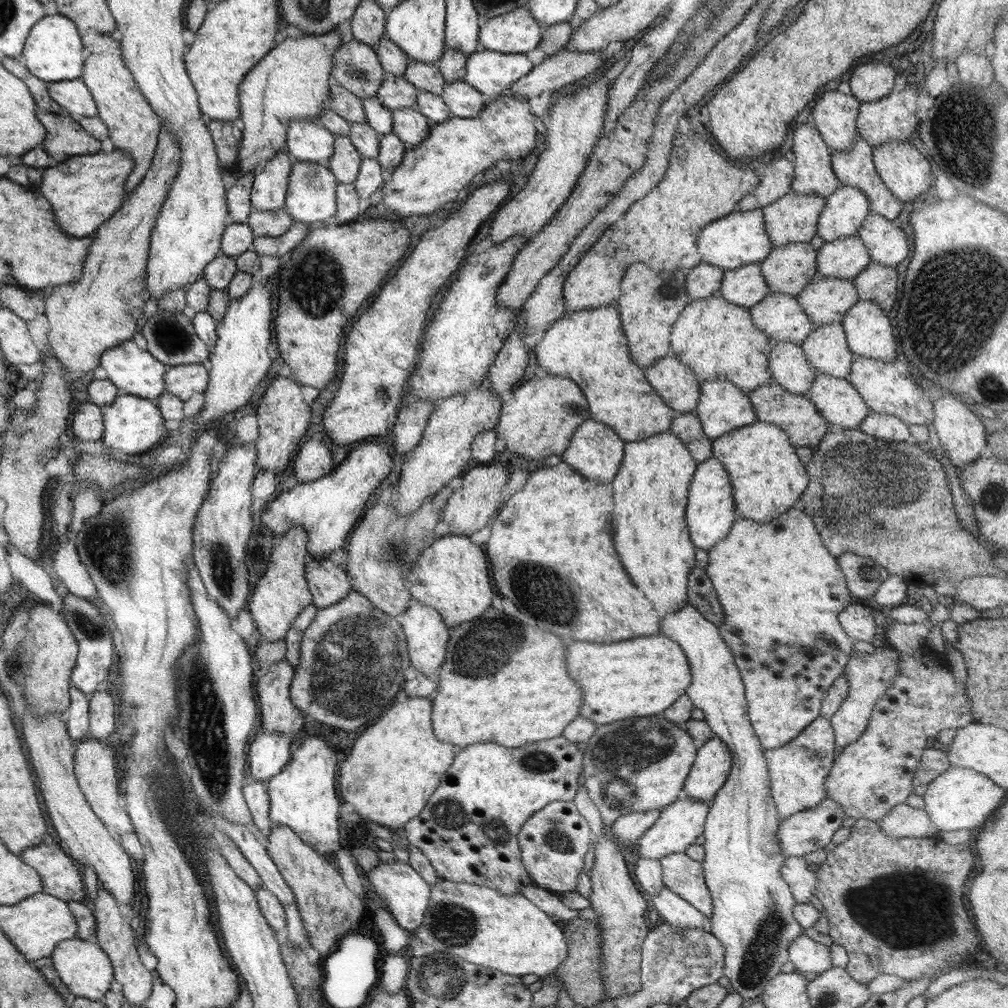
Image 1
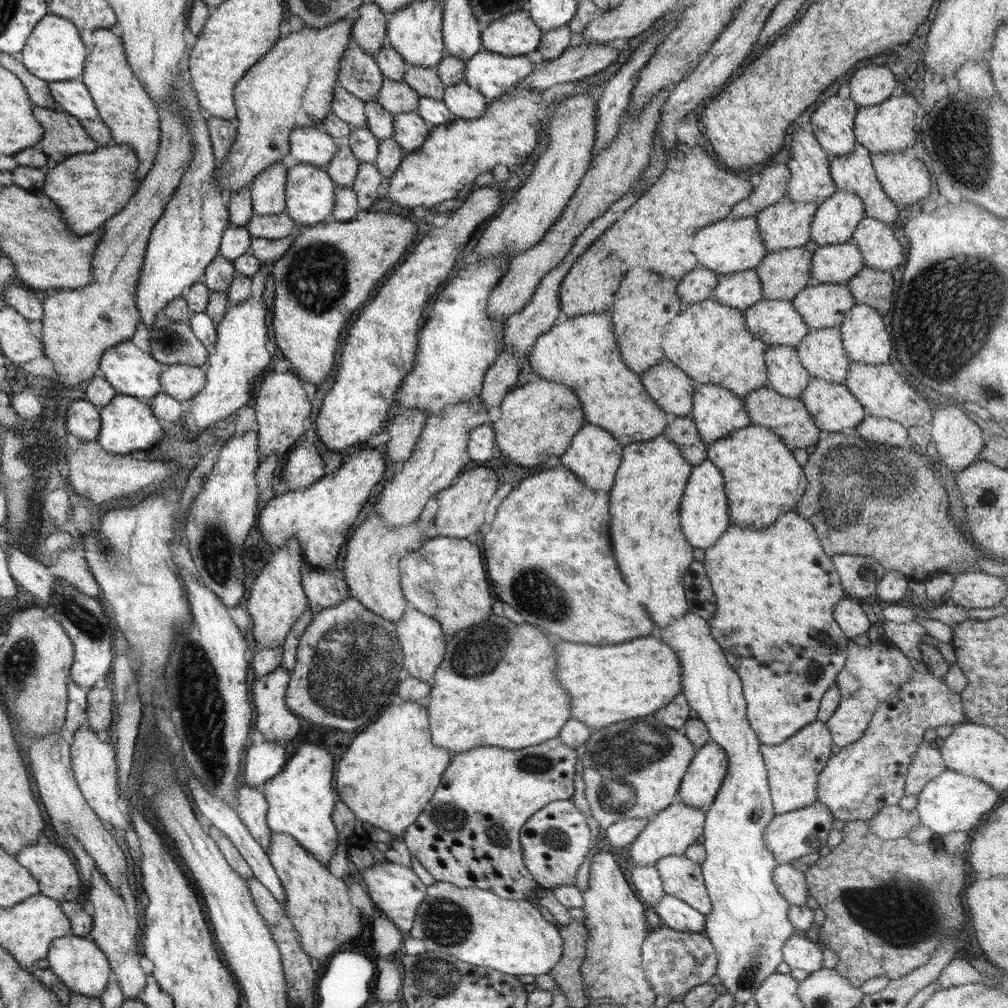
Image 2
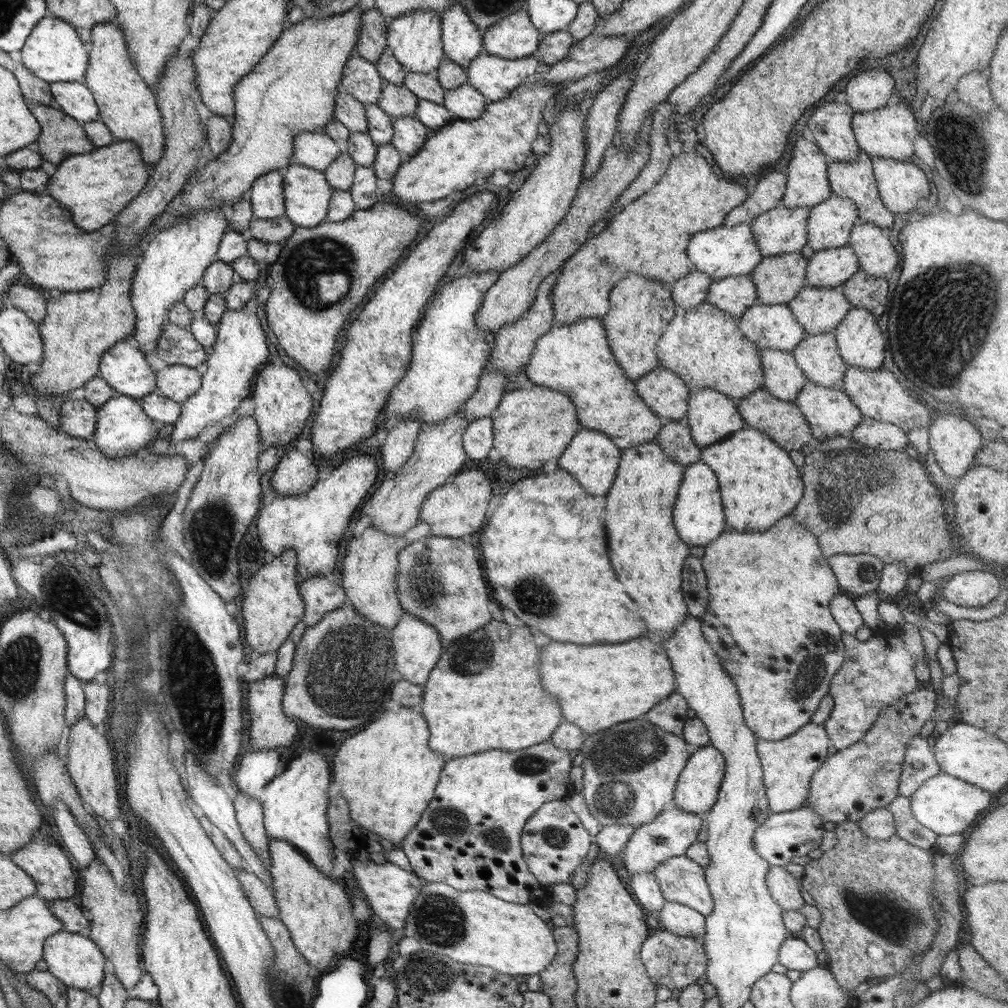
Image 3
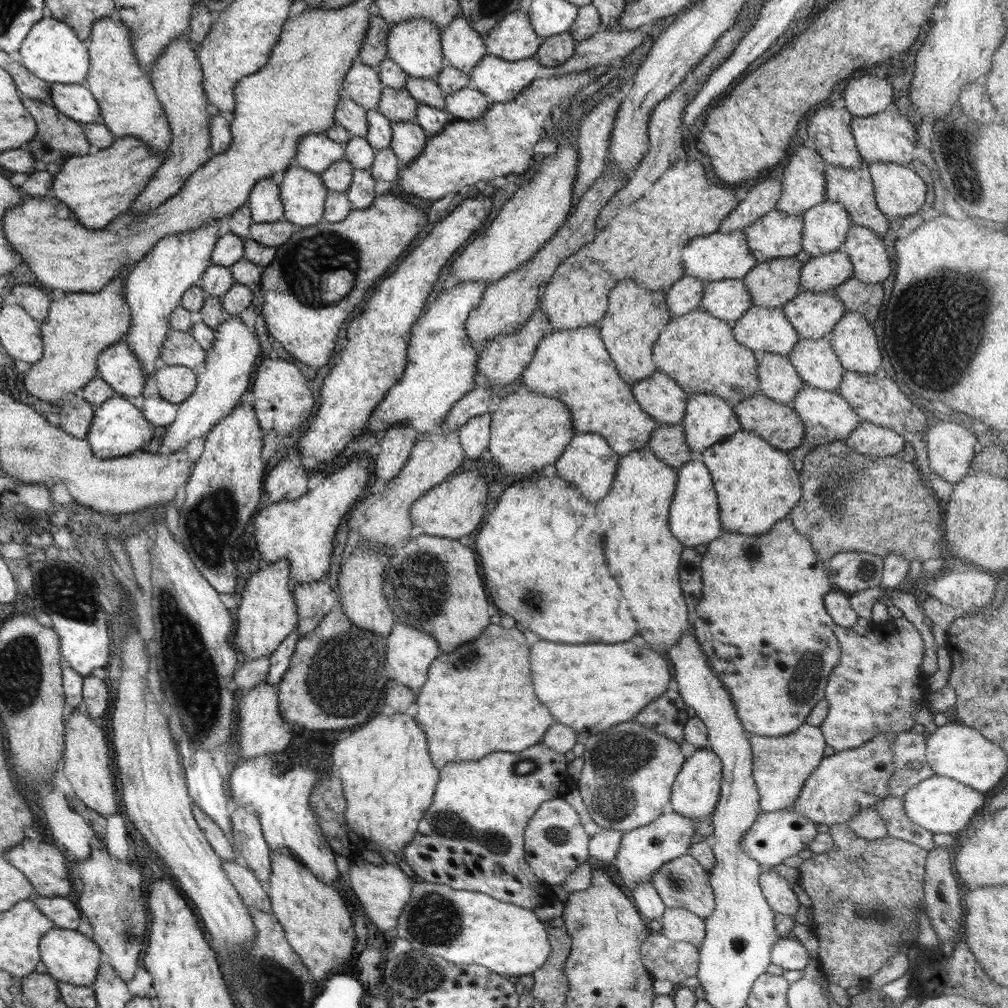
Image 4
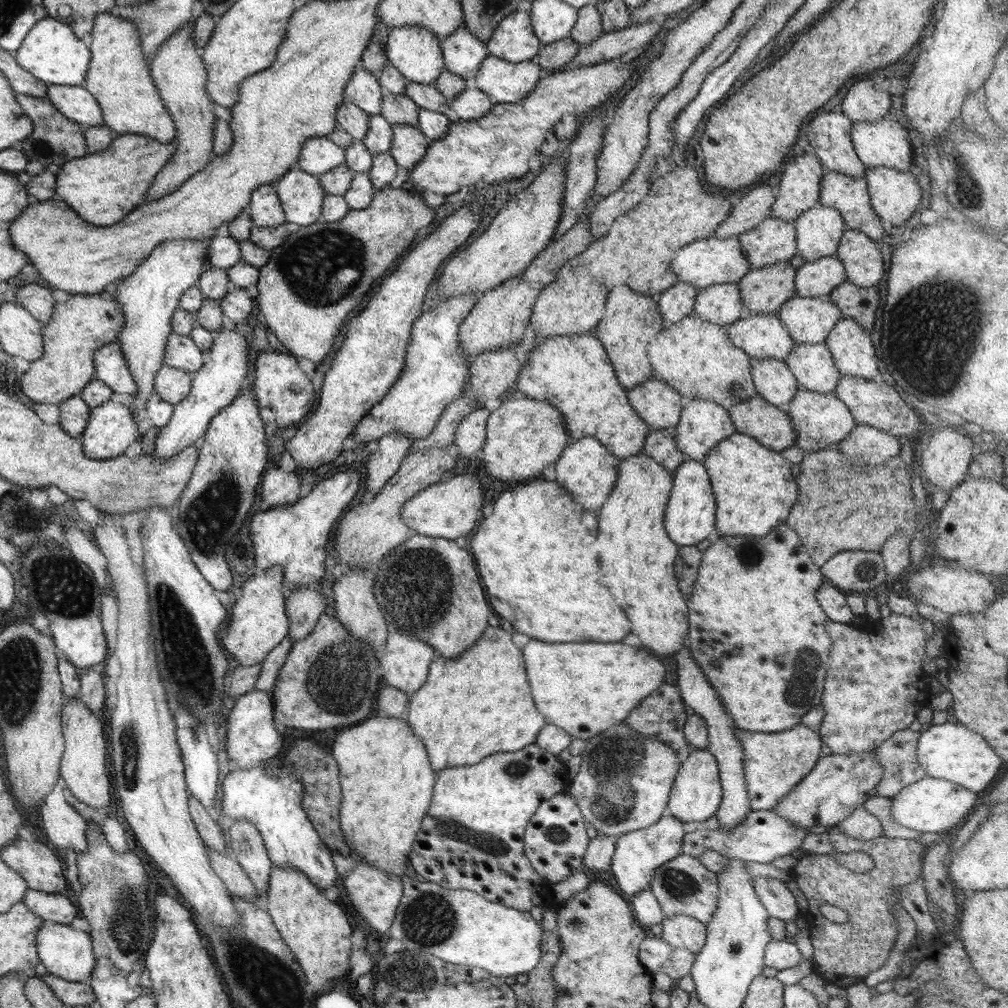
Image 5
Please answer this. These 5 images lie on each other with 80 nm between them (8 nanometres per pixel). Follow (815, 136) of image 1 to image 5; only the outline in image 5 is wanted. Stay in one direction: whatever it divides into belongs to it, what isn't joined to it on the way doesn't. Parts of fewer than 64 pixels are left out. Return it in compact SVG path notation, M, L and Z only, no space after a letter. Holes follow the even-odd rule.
M807 152L796 156L794 162L785 166L770 217L792 222L816 206L825 169L816 156Z

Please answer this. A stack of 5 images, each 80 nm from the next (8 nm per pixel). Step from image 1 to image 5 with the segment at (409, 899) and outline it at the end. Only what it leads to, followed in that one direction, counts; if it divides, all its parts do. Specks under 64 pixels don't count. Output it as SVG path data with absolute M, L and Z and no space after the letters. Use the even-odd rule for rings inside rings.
M358 861L357 863L358 865L345 875L344 880L342 880L342 886L344 886L344 890L350 896L350 902L352 902L356 912L362 916L362 920L370 928L382 932L383 935L388 934L392 922L396 918L402 894L404 894L402 878L399 878L399 875L389 875L386 871L379 868L372 868L364 864L363 861Z

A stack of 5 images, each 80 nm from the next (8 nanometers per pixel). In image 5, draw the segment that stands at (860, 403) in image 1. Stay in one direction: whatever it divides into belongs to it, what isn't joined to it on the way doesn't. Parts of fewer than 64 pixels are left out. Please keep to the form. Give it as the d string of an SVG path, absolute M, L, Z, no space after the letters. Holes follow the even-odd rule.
M799 388L790 401L788 415L792 418L794 430L796 430L796 446L800 447L804 454L830 449L836 446L857 426L856 419L852 417L850 410L833 393L820 394Z

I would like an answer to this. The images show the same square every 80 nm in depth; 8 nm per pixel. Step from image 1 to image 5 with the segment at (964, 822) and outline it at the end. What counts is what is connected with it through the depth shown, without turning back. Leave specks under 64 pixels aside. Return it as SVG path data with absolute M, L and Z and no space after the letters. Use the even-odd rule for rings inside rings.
M927 776L905 786L891 798L890 814L892 820L906 828L919 830L922 833L946 834L964 824L975 810L976 802L978 802L978 795L966 790L963 786Z

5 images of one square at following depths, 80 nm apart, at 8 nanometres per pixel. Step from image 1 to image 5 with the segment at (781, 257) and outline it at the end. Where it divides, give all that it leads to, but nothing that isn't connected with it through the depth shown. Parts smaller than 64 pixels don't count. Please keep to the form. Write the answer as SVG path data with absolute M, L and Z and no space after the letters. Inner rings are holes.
M789 261L750 269L738 282L742 304L753 314L777 314L777 310L795 297L795 276L797 268Z

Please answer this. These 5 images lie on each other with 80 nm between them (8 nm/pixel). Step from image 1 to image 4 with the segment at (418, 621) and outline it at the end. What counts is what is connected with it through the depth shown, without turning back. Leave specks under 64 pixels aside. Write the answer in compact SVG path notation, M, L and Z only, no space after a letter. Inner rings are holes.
M394 624L390 634L384 641L386 666L391 673L392 682L397 685L409 687L410 690L418 694L426 682L430 663L443 653L438 643L430 634L426 634L411 626L404 626L404 624Z

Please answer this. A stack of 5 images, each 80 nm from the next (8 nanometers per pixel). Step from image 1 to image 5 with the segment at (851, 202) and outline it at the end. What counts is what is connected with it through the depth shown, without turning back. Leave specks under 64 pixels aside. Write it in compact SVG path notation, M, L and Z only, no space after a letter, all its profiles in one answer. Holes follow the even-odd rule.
M818 203L795 220L795 229L797 255L814 262L835 256L846 226L838 210Z

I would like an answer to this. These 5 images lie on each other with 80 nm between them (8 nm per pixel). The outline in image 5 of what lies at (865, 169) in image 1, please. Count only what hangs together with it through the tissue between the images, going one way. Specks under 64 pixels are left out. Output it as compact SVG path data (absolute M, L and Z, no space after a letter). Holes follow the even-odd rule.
M825 169L819 191L818 203L838 210L846 228L860 230L872 240L881 243L886 233L881 225L882 219L870 206L865 174L861 178L854 179L845 174Z

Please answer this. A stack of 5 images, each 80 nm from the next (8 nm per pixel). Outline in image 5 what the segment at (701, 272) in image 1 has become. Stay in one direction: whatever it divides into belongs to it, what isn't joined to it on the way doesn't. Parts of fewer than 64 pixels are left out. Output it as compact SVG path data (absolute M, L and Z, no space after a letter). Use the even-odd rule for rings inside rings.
M678 281L657 296L664 326L669 326L693 313L699 289L687 282Z

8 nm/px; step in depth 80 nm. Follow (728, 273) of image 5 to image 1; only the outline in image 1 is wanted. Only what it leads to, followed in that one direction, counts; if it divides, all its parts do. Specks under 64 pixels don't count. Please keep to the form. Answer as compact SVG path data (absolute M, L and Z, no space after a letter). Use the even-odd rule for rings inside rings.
M762 209L734 212L707 224L699 234L697 245L702 263L717 266L724 271L745 264L761 263L773 247L766 234Z

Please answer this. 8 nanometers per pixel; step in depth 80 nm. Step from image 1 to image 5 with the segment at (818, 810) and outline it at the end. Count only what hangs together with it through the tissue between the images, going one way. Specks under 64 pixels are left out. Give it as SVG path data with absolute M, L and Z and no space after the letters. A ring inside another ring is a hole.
M751 810L741 825L729 831L720 828L712 830L706 827L686 833L682 839L682 852L698 858L704 850L710 849L723 857L739 858L748 863L768 864L780 856L799 854L800 845L808 833L810 833L809 829L797 828L793 822L780 818L771 810Z

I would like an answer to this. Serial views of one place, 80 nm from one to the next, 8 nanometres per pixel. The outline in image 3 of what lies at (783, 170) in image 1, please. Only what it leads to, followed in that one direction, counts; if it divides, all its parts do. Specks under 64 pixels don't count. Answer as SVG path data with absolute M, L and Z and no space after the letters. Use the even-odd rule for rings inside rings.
M772 171L766 174L758 184L754 194L746 197L746 200L734 208L724 219L724 226L736 226L743 222L749 222L782 204L787 174L781 171Z

